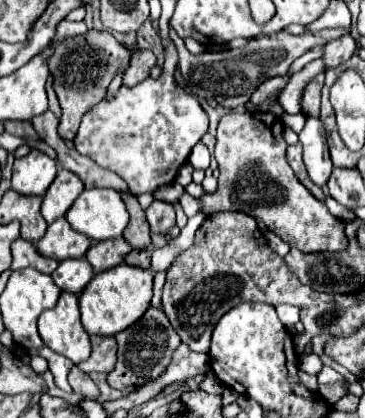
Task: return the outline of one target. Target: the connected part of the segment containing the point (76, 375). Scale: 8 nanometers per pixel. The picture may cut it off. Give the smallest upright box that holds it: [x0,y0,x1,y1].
[68,367,98,397]

